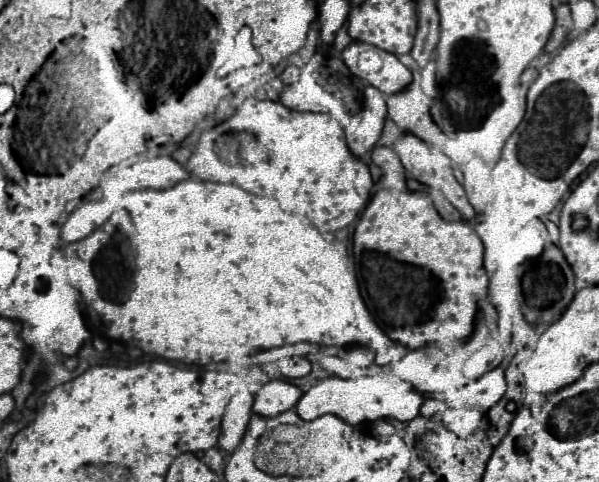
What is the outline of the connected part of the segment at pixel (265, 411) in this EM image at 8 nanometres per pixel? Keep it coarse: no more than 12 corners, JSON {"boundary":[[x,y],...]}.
{"boundary":[[272,379],[254,393],[254,413],[276,417],[298,403],[302,391]]}

